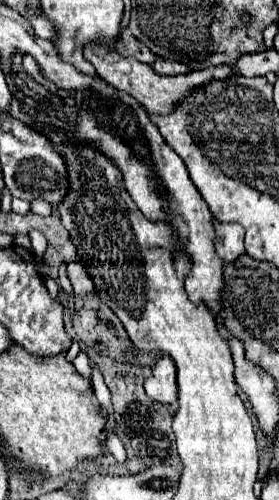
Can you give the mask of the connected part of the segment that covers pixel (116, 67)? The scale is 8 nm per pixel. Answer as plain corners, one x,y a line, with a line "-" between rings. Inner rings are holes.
89,44
89,46
85,46
83,54
95,66
97,74
107,84
133,96
141,106
145,106
145,110
149,114
171,114
171,110
175,110
175,106
179,104
179,98
183,98
183,94
187,94
187,90
195,90
195,86
203,86
203,82
213,82
213,80
223,80
223,78
235,76
235,70
229,64
213,66
213,68
205,68
205,70
193,70
183,76
161,76
161,74
155,74
149,64
137,62
135,58
125,58
117,50
111,50
107,46
91,46

